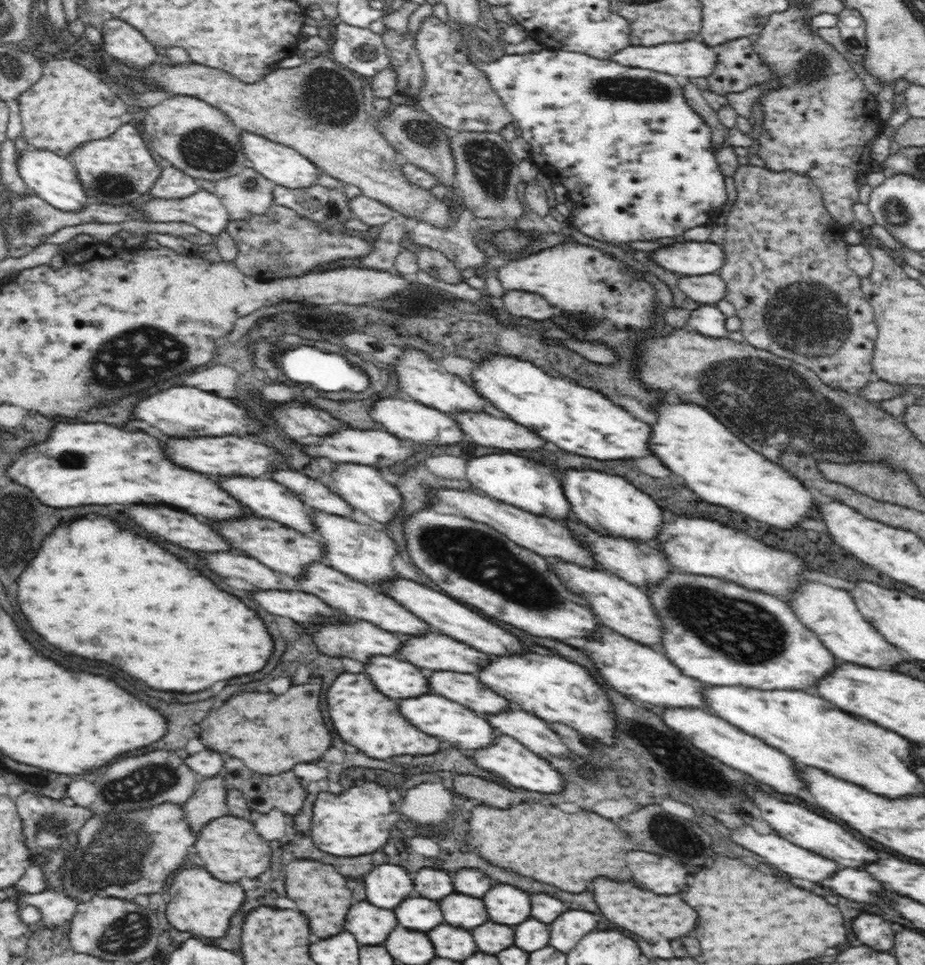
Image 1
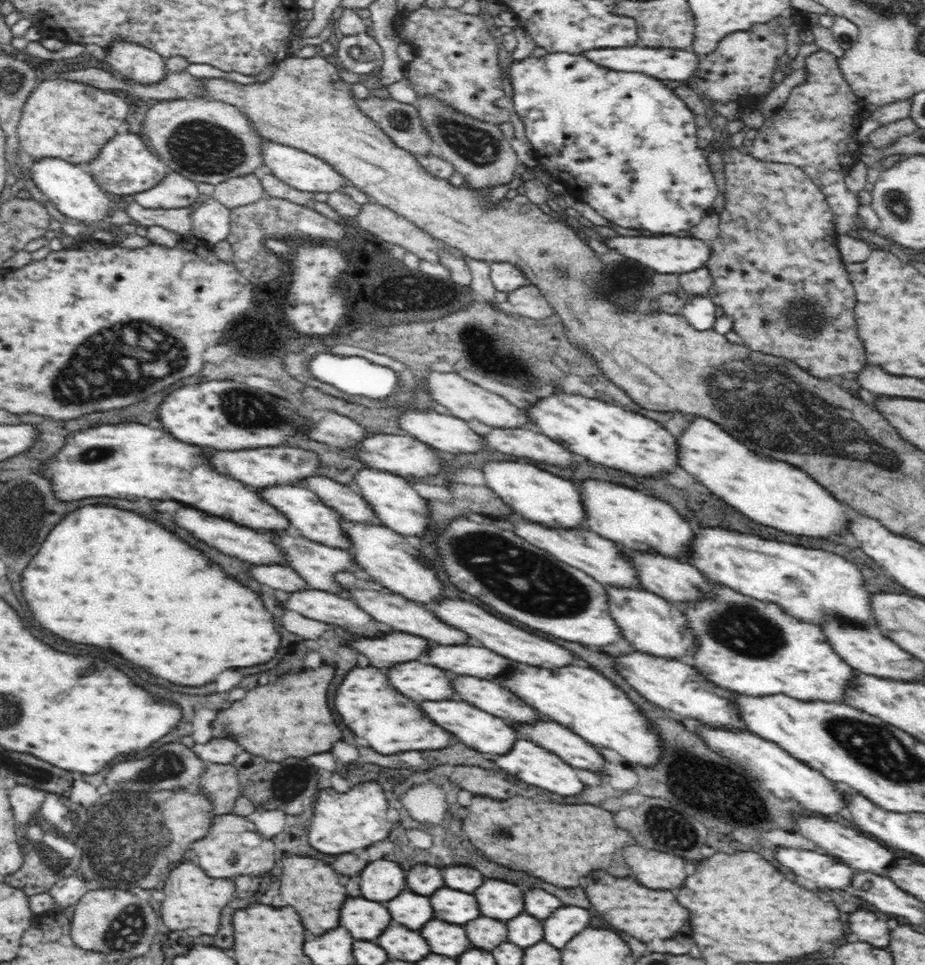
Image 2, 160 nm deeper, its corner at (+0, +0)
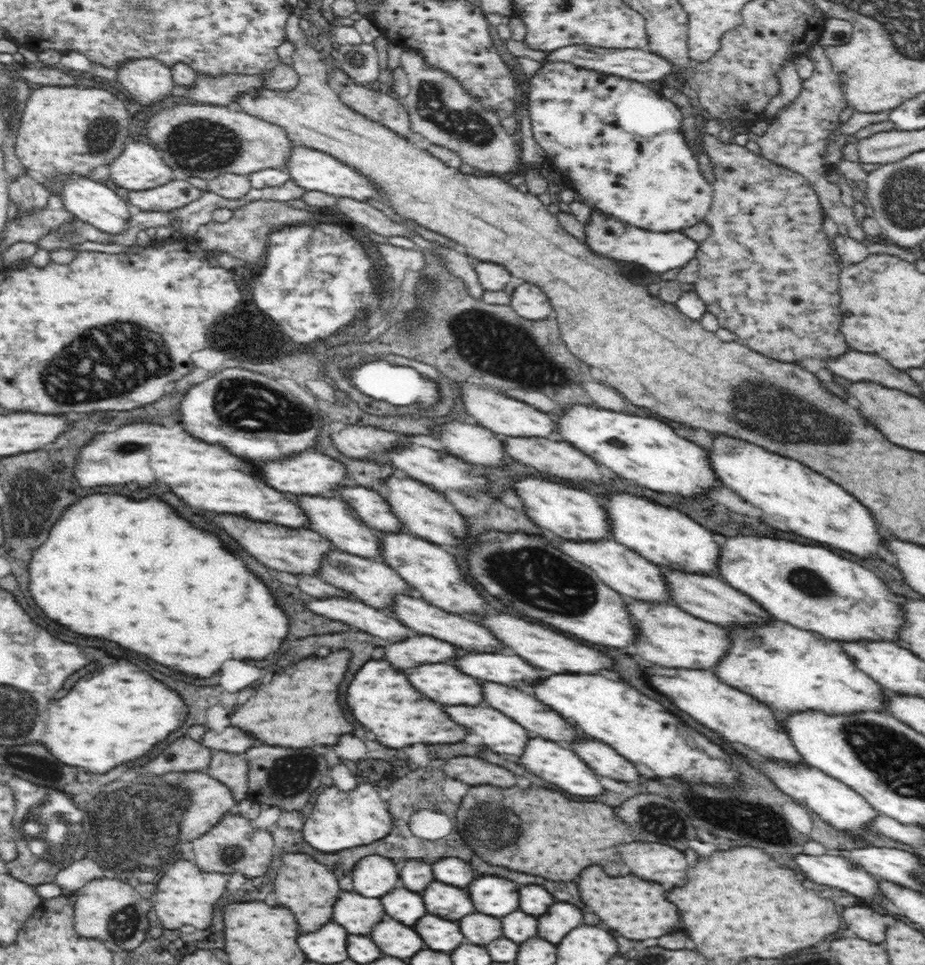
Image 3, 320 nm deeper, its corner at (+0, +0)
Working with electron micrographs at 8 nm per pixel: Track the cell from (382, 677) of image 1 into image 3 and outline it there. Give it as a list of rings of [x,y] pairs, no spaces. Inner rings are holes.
[[[428,664],[406,672],[412,686],[416,686],[422,694],[432,698],[434,702],[444,702],[448,706],[482,704],[482,684],[462,674],[456,666]]]

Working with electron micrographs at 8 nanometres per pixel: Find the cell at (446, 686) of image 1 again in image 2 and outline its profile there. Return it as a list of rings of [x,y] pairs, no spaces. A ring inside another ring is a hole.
[[[454,676],[452,682],[460,700],[470,702],[472,706],[486,710],[498,718],[512,722],[530,722],[530,724],[540,720],[538,714],[534,714],[534,710],[522,702],[522,698],[514,698],[510,690],[494,682],[470,676]]]

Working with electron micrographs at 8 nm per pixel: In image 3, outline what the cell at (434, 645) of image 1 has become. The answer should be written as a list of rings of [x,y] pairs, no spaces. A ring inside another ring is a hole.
[[[468,654],[458,658],[454,664],[464,674],[480,680],[506,686],[514,686],[516,682],[520,682],[518,688],[532,686],[534,682],[538,682],[538,678],[544,678],[542,672],[534,670],[534,666],[530,666],[524,658],[506,654]]]

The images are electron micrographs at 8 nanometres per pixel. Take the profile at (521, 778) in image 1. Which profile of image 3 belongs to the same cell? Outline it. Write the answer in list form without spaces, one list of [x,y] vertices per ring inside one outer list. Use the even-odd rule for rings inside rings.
[[[532,738],[526,746],[524,756],[518,762],[526,770],[530,770],[532,774],[544,778],[546,782],[562,784],[562,786],[556,786],[556,788],[566,790],[570,794],[576,794],[576,796],[600,796],[600,794],[604,794],[604,786],[596,780],[596,774],[590,770],[590,766],[586,766],[572,750],[566,750],[566,748],[558,746],[556,742],[548,742],[548,740],[542,740],[542,738]]]

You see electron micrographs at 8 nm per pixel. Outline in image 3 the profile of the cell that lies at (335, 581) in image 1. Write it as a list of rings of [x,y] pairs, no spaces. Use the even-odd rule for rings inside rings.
[[[396,595],[396,604],[394,604],[394,616],[406,624],[408,628],[420,632],[420,634],[428,634],[434,638],[440,638],[444,642],[450,642],[454,646],[460,646],[464,650],[472,650],[472,652],[482,652],[482,650],[494,650],[494,654],[498,652],[498,644],[494,642],[494,638],[490,638],[488,630],[484,626],[478,626],[476,622],[464,620],[456,614],[448,614],[444,610],[438,610],[436,606],[430,606],[424,600],[418,598],[410,598],[410,596]]]

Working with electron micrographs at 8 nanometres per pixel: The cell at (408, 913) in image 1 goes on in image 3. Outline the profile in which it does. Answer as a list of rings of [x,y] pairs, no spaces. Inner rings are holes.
[[[398,888],[398,890],[386,894],[386,898],[380,898],[380,900],[384,904],[386,914],[392,916],[394,920],[400,920],[406,926],[416,924],[416,920],[426,914],[422,896],[406,890],[406,888]]]

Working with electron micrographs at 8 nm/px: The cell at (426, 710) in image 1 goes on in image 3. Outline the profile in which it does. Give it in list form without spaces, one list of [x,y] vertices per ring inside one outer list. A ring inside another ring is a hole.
[[[446,706],[444,710],[454,722],[478,732],[492,752],[502,756],[522,756],[528,742],[526,730],[504,714],[498,714],[498,710],[484,706]]]

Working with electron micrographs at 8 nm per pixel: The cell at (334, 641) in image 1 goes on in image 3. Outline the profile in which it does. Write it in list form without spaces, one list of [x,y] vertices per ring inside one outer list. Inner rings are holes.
[[[414,636],[404,642],[396,642],[386,646],[386,660],[394,664],[398,670],[422,666],[422,664],[436,664],[436,662],[448,662],[458,658],[458,654],[464,654],[460,648],[450,646],[448,642],[442,642],[438,638],[430,636]]]

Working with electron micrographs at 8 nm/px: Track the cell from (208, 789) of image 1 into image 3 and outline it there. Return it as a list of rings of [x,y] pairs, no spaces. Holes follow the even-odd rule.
[[[216,750],[211,756],[211,761],[206,772],[211,777],[220,781],[231,791],[235,801],[249,798],[249,764],[244,754],[226,753]]]

